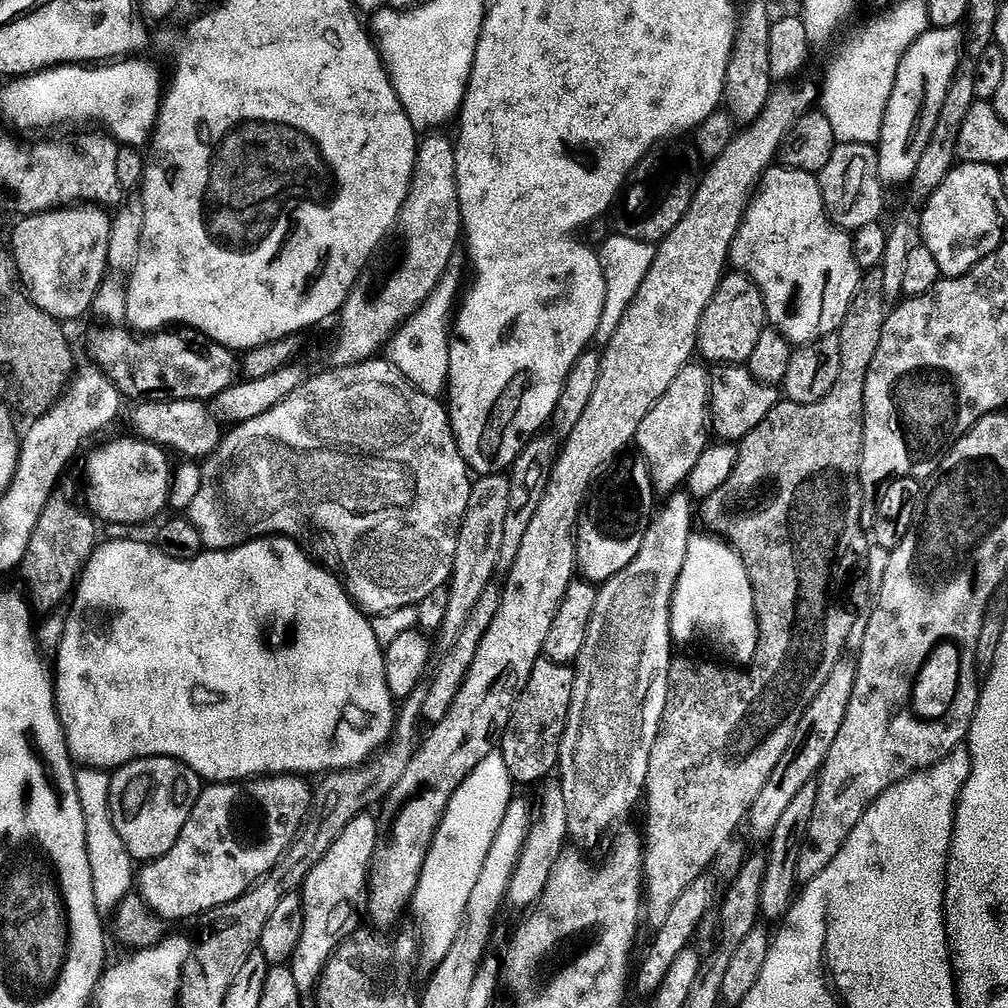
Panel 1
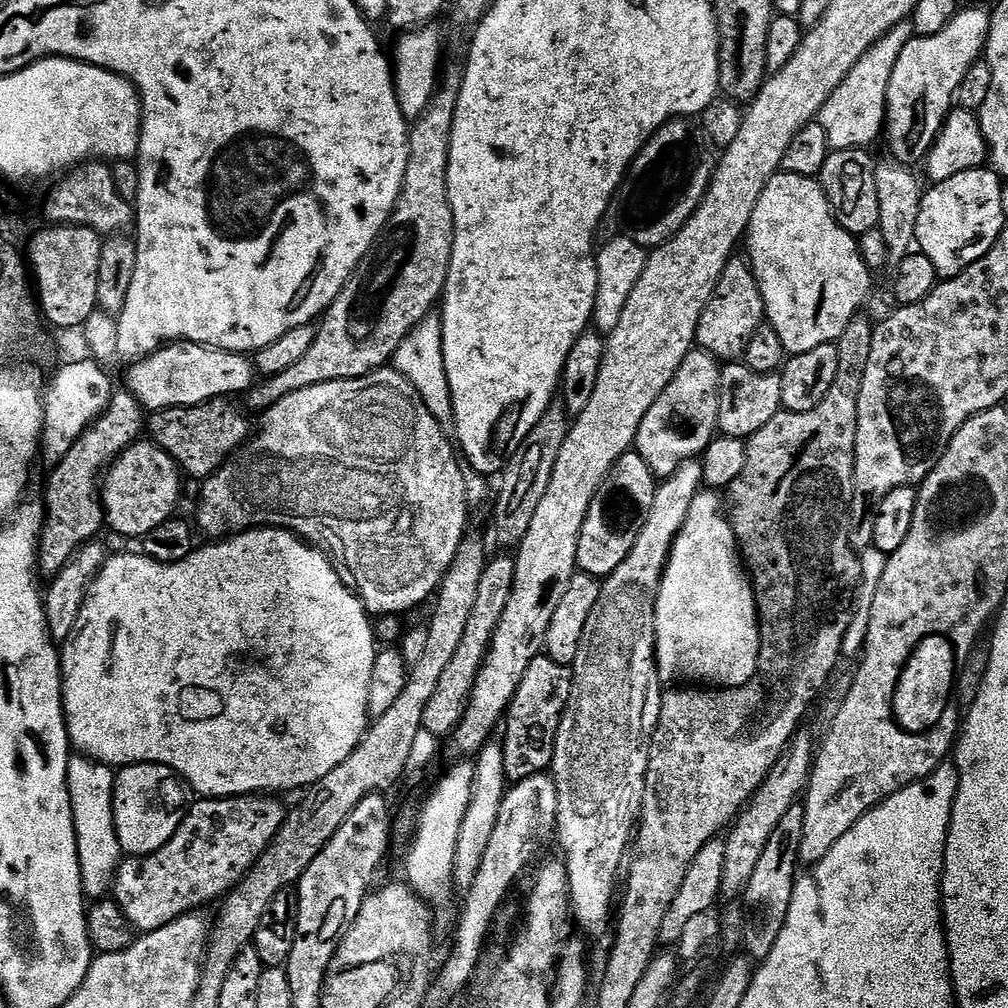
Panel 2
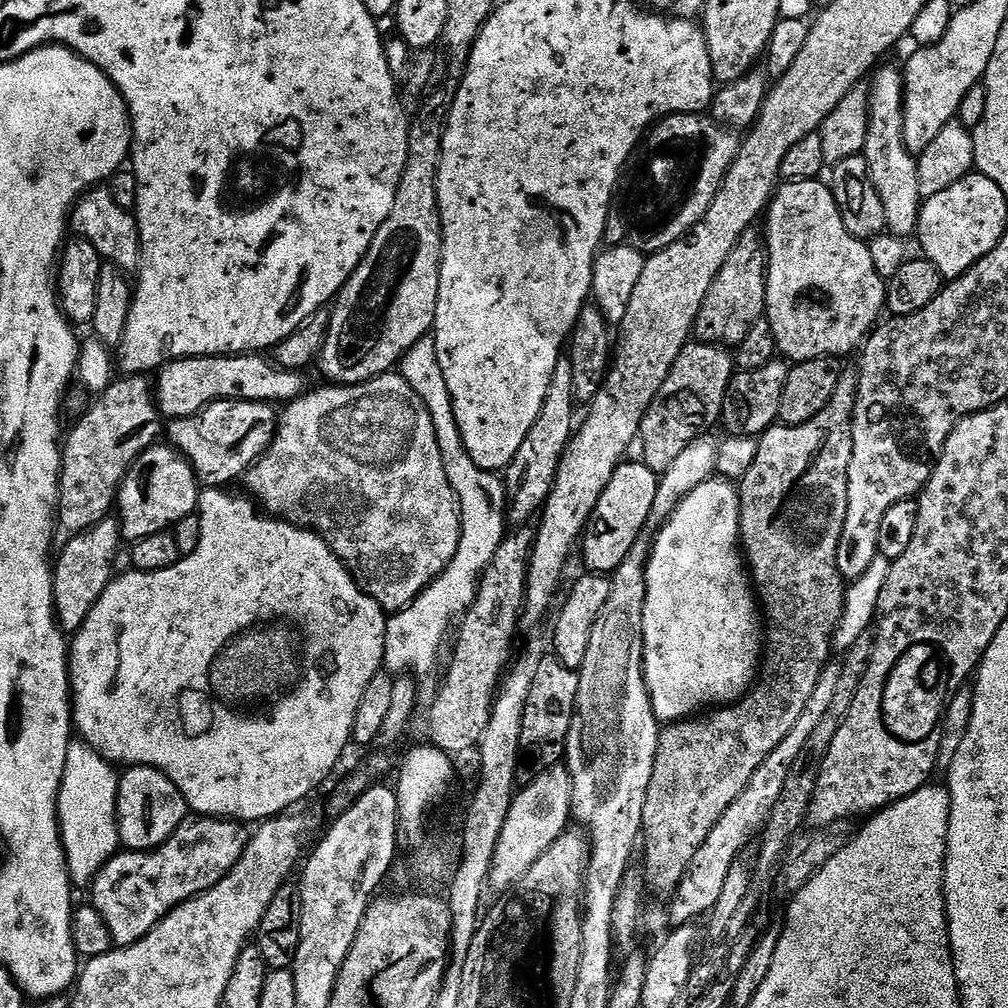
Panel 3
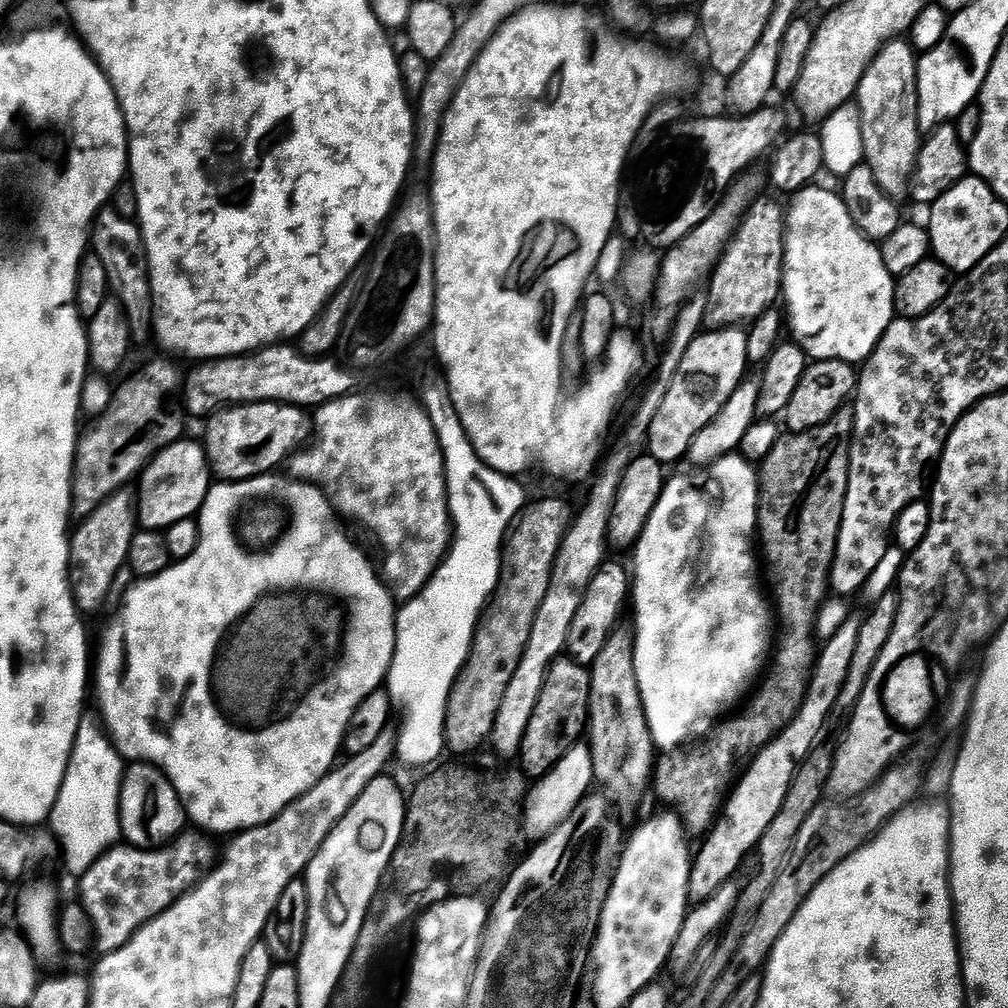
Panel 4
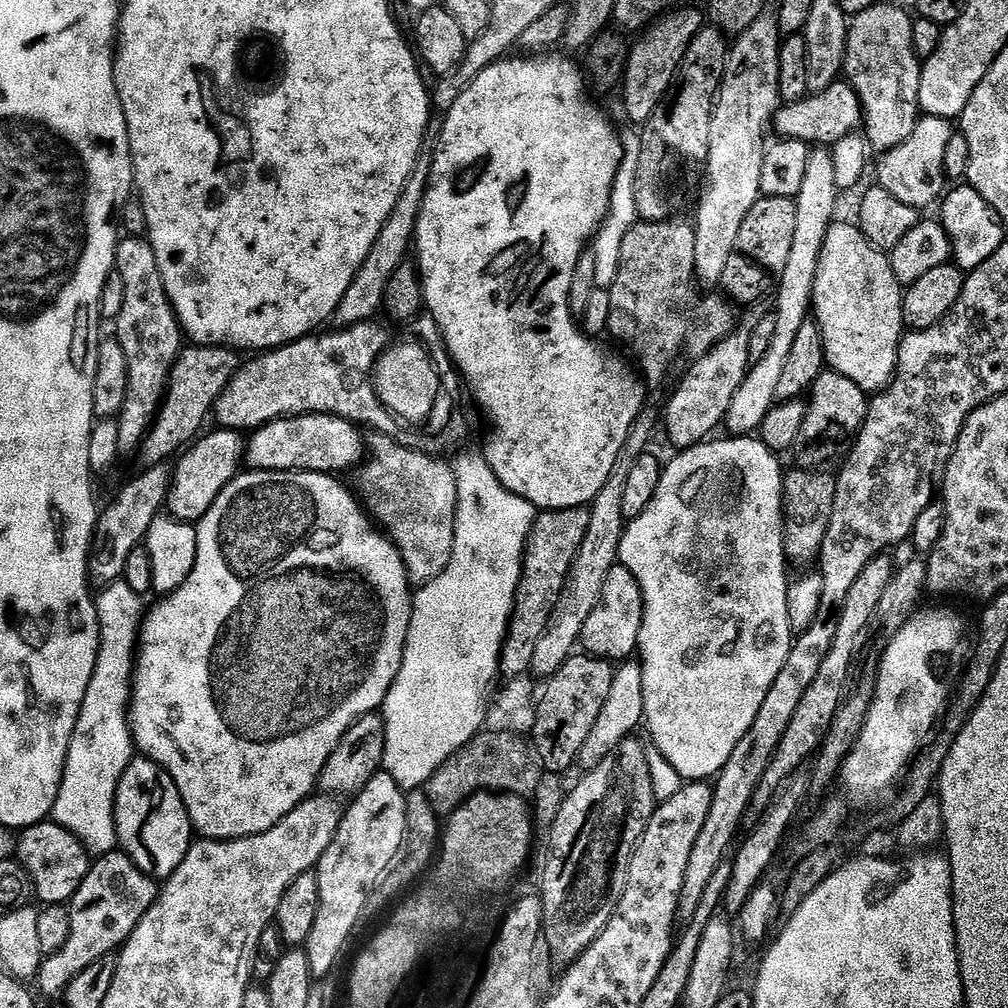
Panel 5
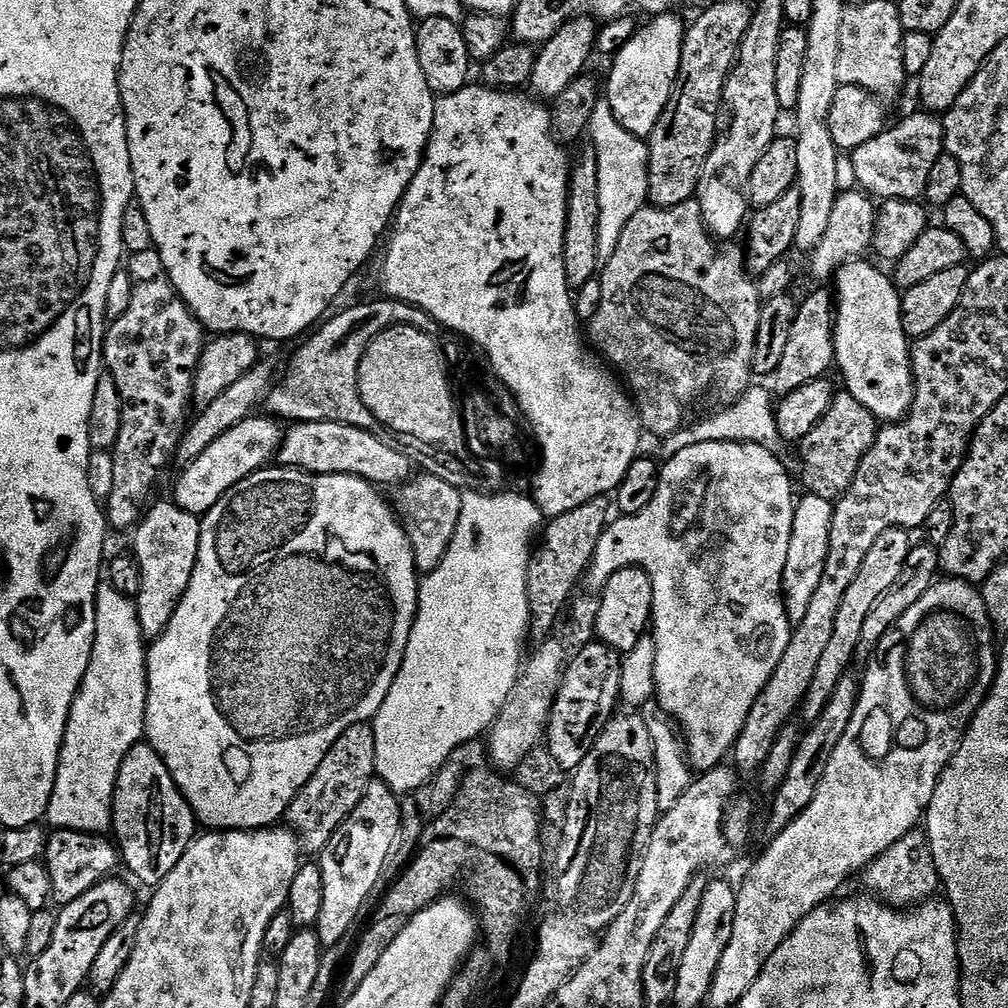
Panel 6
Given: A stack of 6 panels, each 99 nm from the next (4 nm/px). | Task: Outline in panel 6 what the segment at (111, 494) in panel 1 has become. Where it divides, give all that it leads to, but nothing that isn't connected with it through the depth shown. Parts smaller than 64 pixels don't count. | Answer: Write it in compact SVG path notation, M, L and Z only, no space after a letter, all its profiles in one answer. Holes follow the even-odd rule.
M253 414L238 422L234 430L226 430L222 438L206 446L206 450L202 450L202 454L198 454L198 458L194 458L194 462L181 471L184 473L176 484L174 503L190 514L203 517L230 489L238 486L238 482L265 467L271 461L268 459L279 453L281 439L281 425L267 415Z

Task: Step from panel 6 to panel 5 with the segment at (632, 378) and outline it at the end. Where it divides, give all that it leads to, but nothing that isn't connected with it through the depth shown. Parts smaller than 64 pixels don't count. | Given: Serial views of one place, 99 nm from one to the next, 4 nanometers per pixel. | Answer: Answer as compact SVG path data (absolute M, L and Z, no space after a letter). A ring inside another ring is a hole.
M669 218L653 224L638 222L622 238L622 250L618 262L618 274L608 292L610 298L610 318L607 335L612 335L620 344L625 344L636 355L639 371L649 385L660 384L668 376L676 355L684 347L707 350L725 340L737 327L737 309L723 295L700 297L694 283L694 242L696 230L691 223Z

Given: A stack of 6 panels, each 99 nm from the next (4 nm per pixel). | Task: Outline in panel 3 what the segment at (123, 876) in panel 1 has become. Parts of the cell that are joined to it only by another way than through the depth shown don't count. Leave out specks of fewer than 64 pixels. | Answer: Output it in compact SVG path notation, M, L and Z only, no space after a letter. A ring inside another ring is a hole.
M83 742L73 743L69 747L64 777L60 783L58 819L64 853L68 858L68 872L77 889L87 889L108 861L121 851L120 821L116 818L119 789L117 769L98 755L95 748Z

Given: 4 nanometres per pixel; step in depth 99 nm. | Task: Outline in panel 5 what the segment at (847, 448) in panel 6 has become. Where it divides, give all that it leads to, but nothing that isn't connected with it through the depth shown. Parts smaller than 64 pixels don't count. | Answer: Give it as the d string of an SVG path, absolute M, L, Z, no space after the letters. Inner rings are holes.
M831 370L821 372L807 393L804 421L794 445L794 453L800 459L799 467L804 470L820 470L828 466L840 451L841 455L864 425L869 403L866 393L854 382L850 382L846 374Z

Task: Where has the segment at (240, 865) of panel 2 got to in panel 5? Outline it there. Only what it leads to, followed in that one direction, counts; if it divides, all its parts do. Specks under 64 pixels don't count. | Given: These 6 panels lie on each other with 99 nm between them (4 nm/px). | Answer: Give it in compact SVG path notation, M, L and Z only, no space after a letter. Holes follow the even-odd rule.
M122 850L99 857L67 905L70 934L66 942L41 963L38 973L41 990L48 996L59 997L86 966L113 955L130 938L150 906L154 906L157 895L157 881L138 870L135 862Z

